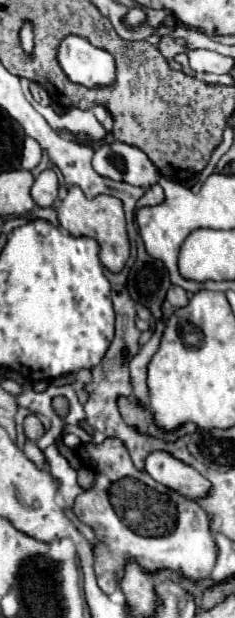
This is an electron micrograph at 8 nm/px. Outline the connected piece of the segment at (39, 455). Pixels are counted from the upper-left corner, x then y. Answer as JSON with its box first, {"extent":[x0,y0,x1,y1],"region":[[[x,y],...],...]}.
{"extent":[25,439,45,467],"region":[[[31,439],[25,441],[25,455],[27,455],[31,461],[35,461],[37,465],[43,465],[43,467],[45,467],[45,455],[43,455],[43,451],[41,451]]]}

